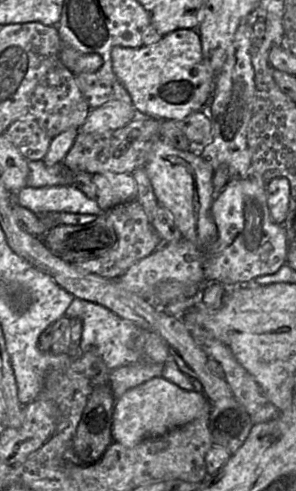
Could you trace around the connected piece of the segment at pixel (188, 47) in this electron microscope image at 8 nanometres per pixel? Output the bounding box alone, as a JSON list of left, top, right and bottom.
[111,28,214,120]

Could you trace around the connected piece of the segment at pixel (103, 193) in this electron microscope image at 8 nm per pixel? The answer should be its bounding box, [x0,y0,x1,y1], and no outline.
[93,173,137,210]

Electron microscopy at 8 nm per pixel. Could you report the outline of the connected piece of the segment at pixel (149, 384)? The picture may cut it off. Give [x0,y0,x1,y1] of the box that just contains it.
[112,376,210,447]

